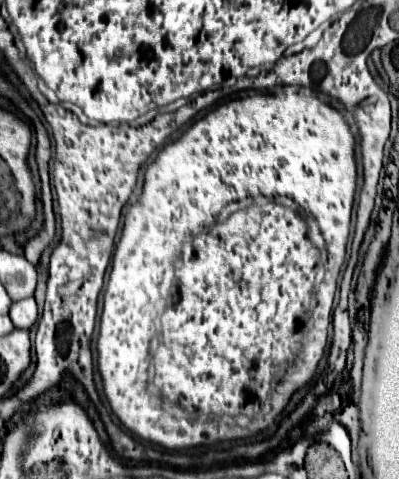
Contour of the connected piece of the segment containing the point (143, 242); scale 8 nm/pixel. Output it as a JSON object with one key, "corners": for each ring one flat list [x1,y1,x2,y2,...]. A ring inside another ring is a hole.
{"corners":[[283,86,283,87,277,87,277,88,274,88,274,91,272,91,272,90,270,90,270,91,265,91,265,93,264,93,264,92,262,92,262,91,257,91,257,92,256,92,256,93,253,93,253,92,252,92,252,93,250,93,250,94,249,94,249,95,247,95,247,96,246,96,246,98,240,98,240,100,232,100,232,102,226,102,226,104,222,104,222,106,218,106,218,108,216,108,216,110,212,110,212,112,210,112,210,114,206,114,206,116,204,116,204,118,200,118,200,120,198,120,198,122,194,122,194,124,192,124,192,126,190,126,190,128,188,128,188,130,186,130,186,132,184,132,184,134,182,134,182,136,180,136,180,138,178,138,178,140,176,140,176,142,172,142,172,144,168,144,168,146,166,146,166,148,164,148,164,150,162,150,162,152,160,152,160,154,158,154,158,158,156,158,156,160,154,160,154,162,152,162,152,164,150,164,150,166,148,166,148,168,146,168,146,180,144,180,144,190,142,190,142,196,140,196,140,200,138,200,138,202,136,202,136,204,132,204,132,208,130,208,130,210,128,210,128,214,126,214,126,220,124,220,124,232,122,232,122,238,120,238,120,242,118,242,118,246,116,246,116,252,114,252,114,258,112,258,112,272,110,272,110,280,108,280,108,288,106,288,106,294,104,294,104,312,102,312,102,318,100,318,100,336,98,336,98,370,100,370,100,376,102,376,102,380,104,380,104,392,106,392,106,398,108,398,108,402,110,402,110,408,112,408,112,412,114,412,114,414,116,414,116,416,118,416,118,418,120,418,120,422,122,422,122,424,124,424,124,426,126,426,126,428,128,428,128,430,132,430,132,432,134,432,134,434,136,434,136,436,137,436,137,438,138,438,138,439,140,439,140,440,141,440,141,441,144,441,144,442,146,442,146,438,148,438,148,436,140,436,140,434,154,434,154,428,156,428,156,438,160,438,160,440,166,440,166,438,168,438,168,436,164,436,164,434,166,434,166,432,164,432,164,426,166,426,166,430,170,430,170,426,172,426,172,424,174,424,174,426,176,426,176,422,178,422,178,426,180,426,180,428,186,428,186,422,188,422,188,424,192,424,192,416,194,416,194,418,198,418,198,420,200,420,200,424,202,424,202,428,204,428,204,426,208,426,208,428,206,428,206,432,204,432,204,434,206,434,206,438,204,438,204,444,196,444,196,446,182,446,182,448,168,448,168,446,166,446,166,442,158,442,158,440,156,440,156,442,152,442,152,438,150,438,150,440,147,440,147,441,149,441,149,443,152,443,152,444,154,444,154,445,156,445,156,446,158,446,158,447,161,447,161,446,162,446,162,447,161,447,161,448,164,448,164,449,165,449,165,450,187,450,187,449,190,449,190,448,193,448,193,447,197,447,197,446,205,446,205,447,209,447,209,446,213,446,213,445,214,445,214,444,217,444,217,443,218,443,218,442,221,442,221,441,226,441,226,440,230,440,230,438,244,438,244,436,248,436,248,434,252,434,252,432,250,432,250,430,248,430,248,428,246,428,246,426,240,426,240,424,236,424,236,422,232,422,232,424,228,424,228,422,226,422,226,420,218,420,218,418,216,418,216,417,215,417,215,416,212,416,212,415,207,415,207,416,202,416,202,415,200,415,200,416,196,416,196,414,194,414,194,412,192,412,192,410,190,410,190,411,189,411,189,410,186,410,186,408,184,408,184,406,194,406,194,408,198,408,198,412,204,412,204,414,208,414,208,412,212,412,212,414,218,414,218,416,222,416,222,414,230,414,230,416,236,416,236,414,248,414,248,416,252,416,252,414,256,414,256,412,258,412,258,410,260,410,260,408,258,408,258,406,256,406,256,402,254,402,254,400,250,400,250,398,252,398,252,396,254,396,254,398,258,398,258,400,260,400,260,402,264,402,264,400,266,400,266,398,268,398,268,396,270,396,270,390,272,390,272,384,270,384,270,382,272,382,272,378,274,378,274,374,276,374,276,372,278,372,278,368,280,368,280,366,278,366,278,362,284,362,284,360,286,360,286,362,284,362,284,370,282,370,282,376,278,376,278,378,276,378,276,388,274,388,274,390,272,390,272,396,270,396,270,402,272,402,272,404,270,404,270,410,282,410,282,408,285,408,285,406,286,406,286,405,287,405,287,404,288,404,288,398,290,398,290,396,292,396,292,392,294,392,294,390,298,390,298,389,299,389,299,388,301,388,301,387,304,387,304,386,307,386,307,385,309,385,309,384,310,384,310,382,311,382,311,380,312,380,312,378,313,378,313,376,314,376,314,370,316,370,316,364,318,364,318,360,320,360,320,358,322,358,322,354,324,354,324,346,326,346,326,328,329,328,329,325,330,325,330,324,331,324,331,316,332,316,332,312,333,312,333,302,334,302,334,297,335,297,335,292,336,292,336,280,338,280,338,272,340,272,340,266,342,266,342,262,344,262,344,252,346,252,346,242,348,242,348,232,350,232,350,214,352,214,352,202,354,202,354,190,356,190,356,162,354,162,354,136,352,136,352,132,350,132,350,126,348,126,348,124,346,124,346,120,344,120,344,116,342,116,342,114,340,114,340,112,336,112,336,110,334,110,334,108,333,108,333,107,332,107,332,106,331,106,331,105,330,105,330,104,329,104,329,102,328,102,328,99,327,99,327,98,326,98,326,95,325,95,325,94,323,94,323,93,322,93,322,92,320,92,320,91,319,91,319,90,314,90,314,88,310,88,310,87,308,87,308,88,304,88,304,87,300,87,300,90,299,90,299,88,298,88,298,87,294,87,294,86,292,86,292,87,291,87,291,86],[256,196,270,196,270,198,276,198,276,196,288,196,288,198,292,198,292,200,294,200,294,202,296,202,296,204,298,204,298,208,300,208,300,210,302,210,302,212,304,212,304,214,306,214,306,216,310,216,310,218,312,218,312,220,314,220,314,222,316,222,316,224,318,224,318,228,320,228,320,232,322,232,322,234,324,234,324,244,326,244,326,252,328,252,328,256,330,256,330,268,326,268,326,274,324,274,324,280,322,280,322,284,318,284,318,288,316,288,316,290,314,290,314,278,316,278,316,270,318,270,318,260,320,260,320,252,318,252,318,250,316,250,316,248,314,248,314,246,312,246,312,244,310,244,310,240,308,240,308,224,306,224,306,222,302,222,302,220,304,220,304,218,302,218,302,216,300,216,300,214,296,214,296,212,292,212,292,210,288,210,288,208,284,208,284,206,280,206,280,204,276,204,276,202,270,202,270,204,268,204,268,206,262,206,262,208,254,208,254,206,250,206,250,208,248,208,248,210,240,210,240,212,236,212,236,214,232,214,232,216,230,216,230,218,228,218,228,220,226,220,226,222,216,222,216,220,218,220,218,216,220,216,220,212,222,212,222,210,224,210,224,208,226,208,226,204,230,204,230,202,236,202,236,200,242,200,242,198,256,198],[206,228,212,228,212,230,210,230,210,232,208,232,208,234,200,234,200,232,204,232,204,230,206,230],[308,316,310,316,310,320,312,320,312,322,310,322,310,324,308,324,308,328,306,328,306,332,304,332,304,336,302,336,302,334,300,334,300,328,304,328,304,326,306,326,306,322,308,322]]}

